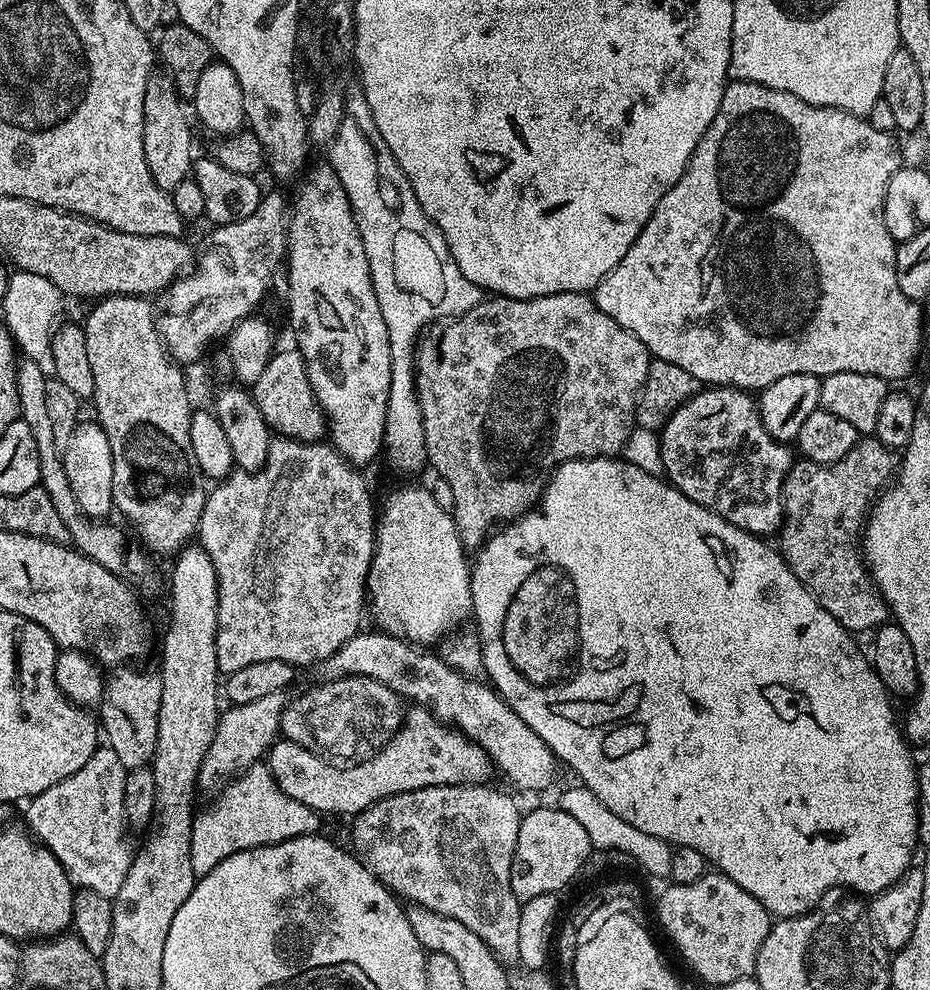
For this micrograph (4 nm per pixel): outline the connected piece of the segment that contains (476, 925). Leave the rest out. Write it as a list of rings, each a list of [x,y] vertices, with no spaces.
[[[435,784],[382,798],[351,817],[352,842],[361,860],[397,897],[470,926],[505,966],[519,961],[518,918],[522,901],[510,886],[522,808],[504,792],[483,784]]]

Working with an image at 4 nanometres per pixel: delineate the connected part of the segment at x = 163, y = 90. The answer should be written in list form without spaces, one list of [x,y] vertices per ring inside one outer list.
[[[153,71],[151,78],[146,82],[146,98],[142,103],[146,166],[150,166],[150,174],[156,185],[170,194],[174,186],[178,186],[178,182],[193,175],[194,155],[192,156],[192,128],[188,125],[187,114],[184,113],[185,105],[176,92],[176,83],[167,71]]]

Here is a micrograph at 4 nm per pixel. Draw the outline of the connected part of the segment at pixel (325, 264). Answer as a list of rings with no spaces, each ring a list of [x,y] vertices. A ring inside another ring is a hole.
[[[330,166],[316,168],[304,180],[304,185],[290,200],[290,223],[288,226],[288,250],[286,253],[286,272],[288,268],[288,316],[292,319],[292,328],[296,331],[295,347],[304,355],[306,374],[310,378],[312,392],[324,411],[326,432],[333,448],[337,448],[351,464],[365,466],[376,455],[381,455],[386,430],[386,402],[390,398],[390,338],[386,330],[386,322],[382,322],[382,310],[378,306],[378,298],[374,294],[374,282],[370,278],[370,262],[366,258],[366,246],[362,246],[362,238],[358,234],[358,226],[354,222],[354,214],[350,202],[346,198],[346,190],[342,182],[338,182],[336,172]]]

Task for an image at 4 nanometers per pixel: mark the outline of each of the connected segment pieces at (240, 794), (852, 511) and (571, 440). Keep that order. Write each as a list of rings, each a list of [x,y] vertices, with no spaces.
[[[264,762],[252,764],[239,776],[229,779],[213,800],[216,801],[192,821],[190,866],[194,866],[198,878],[210,874],[230,854],[299,836],[315,836],[321,831],[321,813],[283,792]]]
[[[860,438],[857,439],[854,450],[850,450],[846,458],[838,458],[838,462],[819,464],[813,460],[797,459],[784,483],[784,523],[778,533],[778,551],[790,570],[794,570],[794,574],[804,583],[809,594],[847,632],[853,634],[871,633],[890,616],[888,604],[876,589],[872,574],[864,563],[862,533],[866,517],[878,494],[883,493],[897,475],[898,460],[892,456],[895,456],[893,449],[888,448],[881,440]]]
[[[555,292],[549,296],[536,296],[532,300],[493,295],[491,298],[481,299],[470,311],[441,323],[439,328],[440,332],[425,331],[419,341],[416,354],[416,397],[422,410],[422,430],[426,438],[428,464],[448,483],[448,492],[452,495],[450,511],[456,522],[460,541],[464,543],[465,549],[476,550],[489,539],[488,531],[495,524],[503,525],[514,521],[541,503],[549,476],[564,461],[592,460],[596,456],[612,458],[623,453],[624,445],[636,424],[636,400],[644,389],[653,357],[641,340],[634,338],[630,330],[618,326],[618,322],[614,322],[610,314],[596,307],[596,301],[591,295],[583,292]]]

